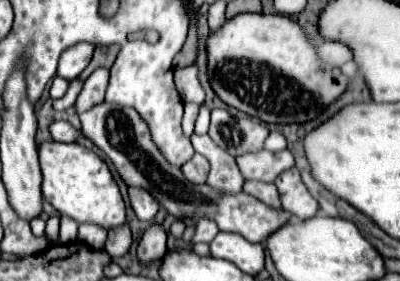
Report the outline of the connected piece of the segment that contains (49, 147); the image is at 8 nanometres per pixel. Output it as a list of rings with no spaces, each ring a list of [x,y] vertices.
[[[43,142],[39,148],[39,162],[43,172],[43,198],[53,204],[61,216],[69,216],[77,224],[97,224],[105,230],[119,228],[127,222],[119,186],[107,164],[95,152],[79,144]]]

